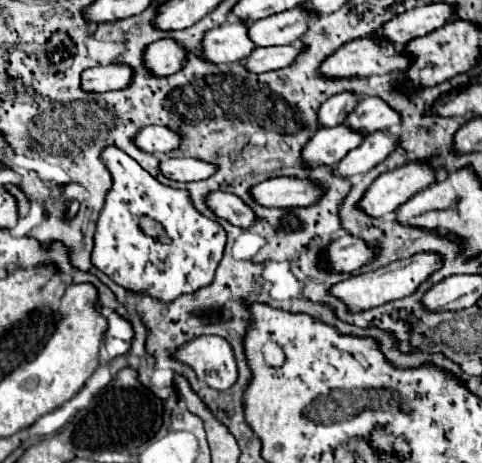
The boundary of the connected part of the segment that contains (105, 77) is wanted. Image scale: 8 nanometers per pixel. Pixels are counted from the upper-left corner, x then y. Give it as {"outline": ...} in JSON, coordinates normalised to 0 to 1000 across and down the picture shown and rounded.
{"outline":[[[203,140],[170,153],[166,188],[178,201],[216,201],[232,192],[257,192],[270,184],[274,153],[261,140]]]}

